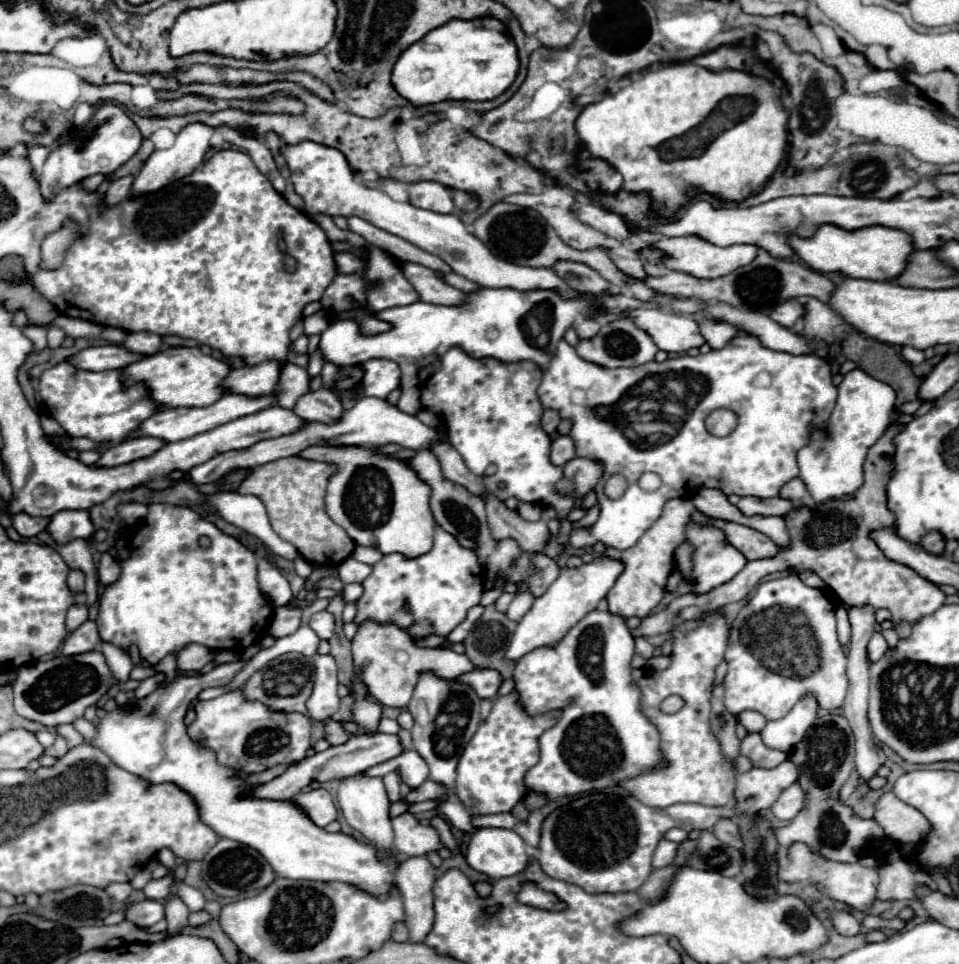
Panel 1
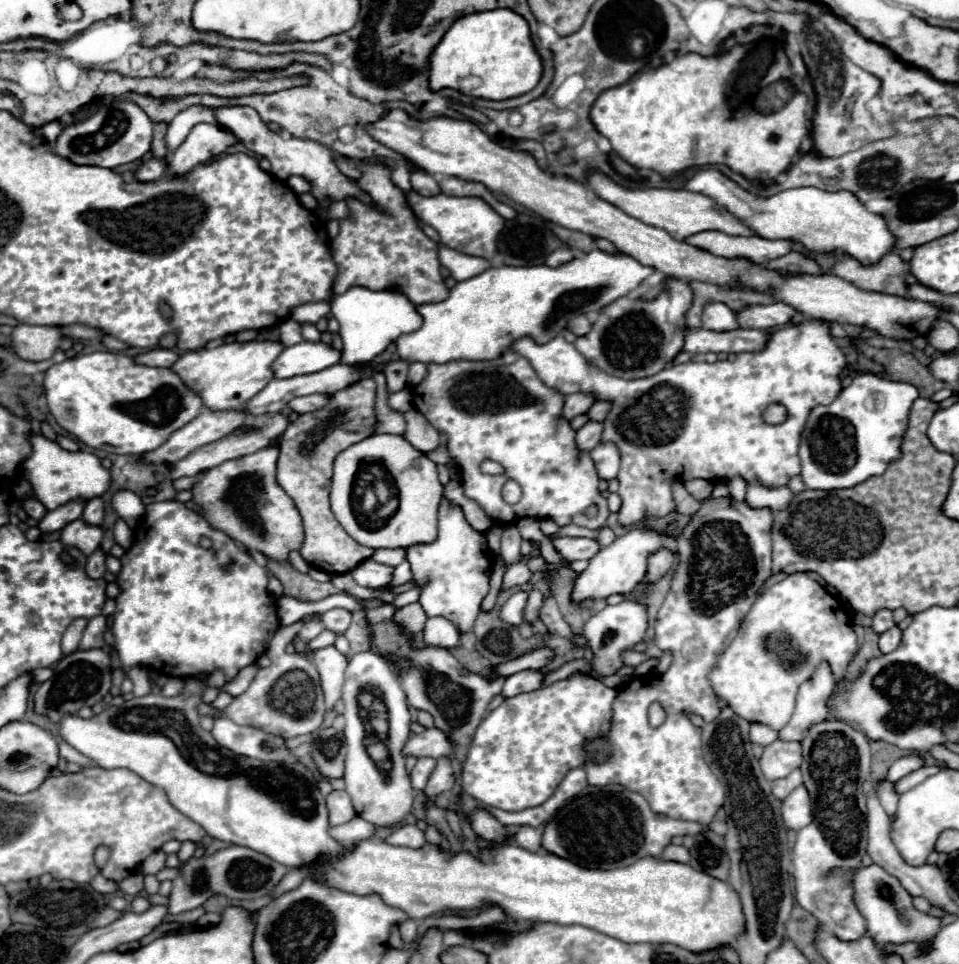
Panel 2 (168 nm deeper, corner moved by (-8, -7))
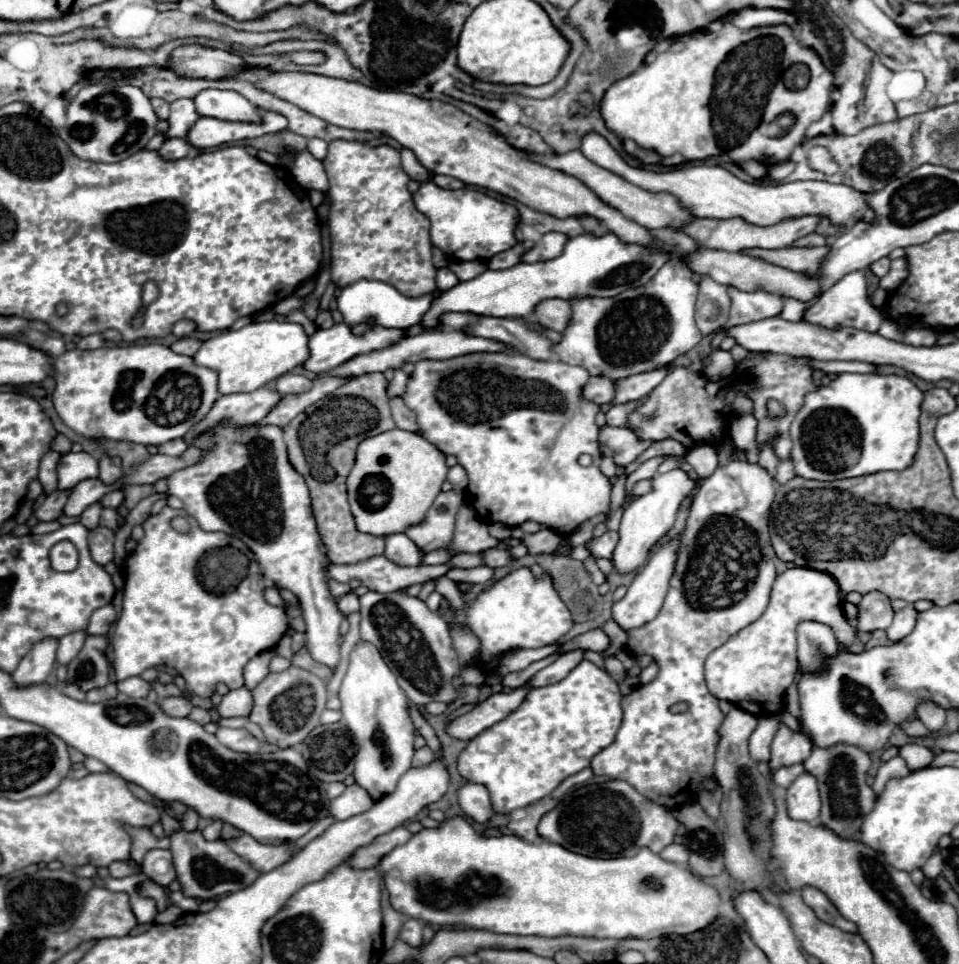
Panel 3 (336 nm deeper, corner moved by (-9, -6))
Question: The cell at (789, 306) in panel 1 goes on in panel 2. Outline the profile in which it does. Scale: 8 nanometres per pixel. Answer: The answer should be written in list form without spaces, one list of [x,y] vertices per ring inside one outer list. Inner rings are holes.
[[[784,302],[772,304],[772,306],[752,306],[746,308],[738,314],[738,322],[742,328],[772,328],[772,326],[782,326],[788,324],[794,318],[796,310]]]

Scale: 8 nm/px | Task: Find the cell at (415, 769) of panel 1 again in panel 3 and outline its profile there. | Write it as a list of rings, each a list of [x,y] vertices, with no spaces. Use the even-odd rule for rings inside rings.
[[[421,747],[421,749],[417,749],[415,755],[413,755],[413,765],[419,767],[419,765],[425,765],[425,763],[431,763],[433,757],[435,757],[435,753],[433,753],[429,747]]]

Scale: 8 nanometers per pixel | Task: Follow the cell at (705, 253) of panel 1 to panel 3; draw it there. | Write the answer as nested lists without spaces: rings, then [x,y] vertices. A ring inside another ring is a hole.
[[[803,215],[803,217],[793,217],[793,219],[783,219],[775,225],[759,227],[751,225],[741,217],[731,217],[731,219],[693,219],[689,225],[685,225],[685,233],[691,235],[701,247],[707,249],[723,249],[723,251],[743,251],[749,247],[765,247],[765,249],[777,249],[777,247],[789,247],[795,243],[795,239],[801,239],[809,233],[815,231],[817,223],[821,221],[819,215]]]

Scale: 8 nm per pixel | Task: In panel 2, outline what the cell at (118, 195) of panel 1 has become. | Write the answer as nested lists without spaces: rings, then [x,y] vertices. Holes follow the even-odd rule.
[[[148,160],[138,172],[136,172],[136,180],[142,182],[142,184],[148,184],[148,182],[156,182],[164,176],[166,172],[166,162],[160,162],[160,160]]]

